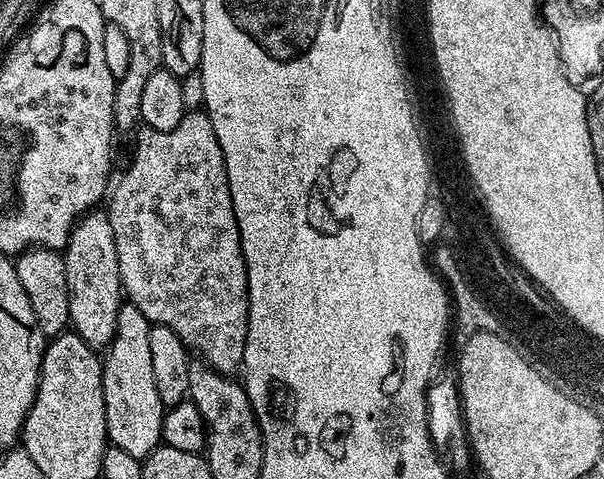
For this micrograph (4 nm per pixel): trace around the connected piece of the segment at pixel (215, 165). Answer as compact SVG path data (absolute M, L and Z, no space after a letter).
M187 112L168 132L148 130L137 131L138 139L134 142L134 155L130 158L130 167L126 175L117 182L109 195L108 213L112 224L112 236L116 236L116 256L120 264L122 288L129 305L140 308L151 324L172 328L176 336L185 344L186 349L193 352L203 362L207 362L213 370L221 374L237 375L242 369L244 360L244 344L248 340L248 276L244 264L244 252L240 240L240 228L236 224L236 212L232 208L232 192L228 188L228 172L224 168L224 152L220 152L220 140L216 140L216 132L212 132L212 120L205 112Z

